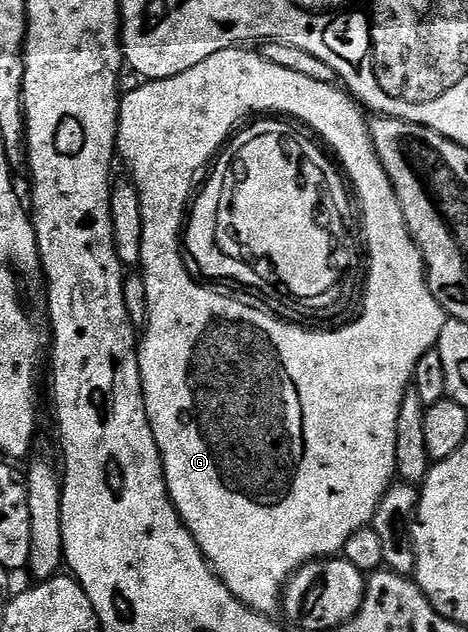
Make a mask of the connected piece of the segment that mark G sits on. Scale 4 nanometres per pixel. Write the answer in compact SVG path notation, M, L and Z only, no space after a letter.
M247 46L226 48L217 54L209 54L209 58L197 62L197 66L173 78L148 80L140 85L140 88L133 89L128 96L126 93L119 101L117 156L120 161L124 160L127 163L132 176L130 179L141 198L141 222L143 223L141 275L147 295L147 327L138 345L139 369L143 379L143 397L147 407L147 417L163 463L163 481L167 484L167 492L171 496L179 519L189 530L189 534L193 534L207 563L210 564L221 583L231 591L231 595L235 596L245 607L252 608L257 613L275 614L273 612L280 611L281 597L287 581L300 568L315 562L311 560L322 561L324 558L331 558L342 553L349 538L353 538L362 528L368 527L374 521L375 511L381 498L387 493L397 476L395 470L397 414L401 414L403 396L412 387L417 362L421 362L423 355L438 345L441 330L447 325L449 317L429 290L427 270L423 266L423 255L409 234L405 214L401 210L401 202L397 202L397 194L393 190L393 182L389 182L389 174L385 174L385 166L381 166L381 158L377 158L368 117L364 109L342 87L317 82L317 78L305 78L305 74L297 74L293 70L285 70L285 66L265 62L265 58L261 58L258 51Z

